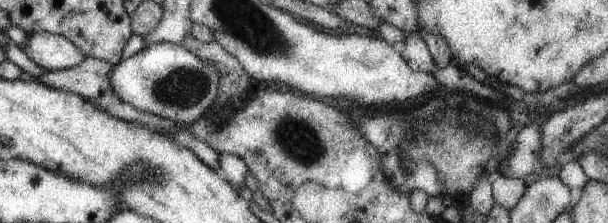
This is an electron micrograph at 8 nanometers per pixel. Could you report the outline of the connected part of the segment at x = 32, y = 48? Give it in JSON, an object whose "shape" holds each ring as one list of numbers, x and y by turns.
{"shape":[[46,32,26,33,22,51,29,60,46,71,68,69,85,57,69,39]]}

